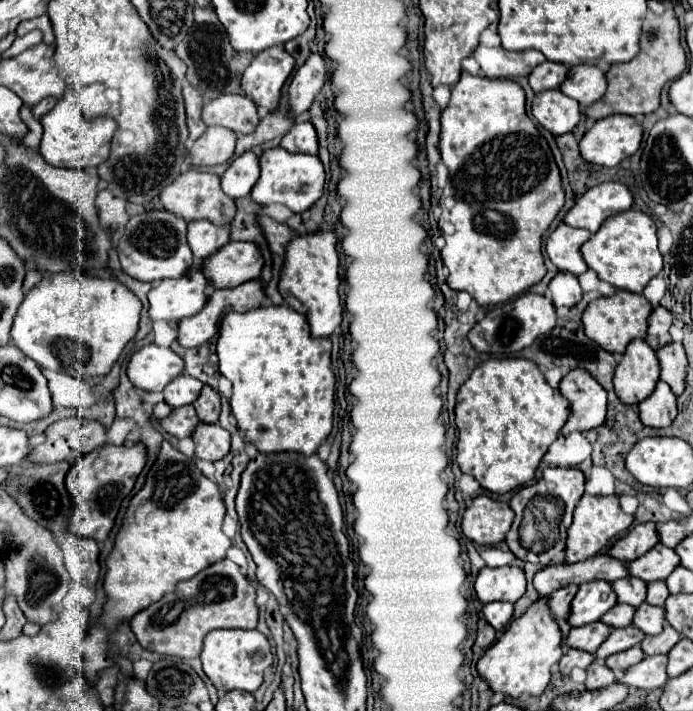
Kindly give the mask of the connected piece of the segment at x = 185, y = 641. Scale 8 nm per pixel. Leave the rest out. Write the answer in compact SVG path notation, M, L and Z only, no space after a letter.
M220 560L198 572L194 578L180 582L176 590L166 594L160 602L140 610L130 620L130 626L146 650L178 658L198 658L202 640L210 630L256 628L258 606L254 604L254 596L256 590L252 586L250 594L250 582L242 576L240 568L232 560Z

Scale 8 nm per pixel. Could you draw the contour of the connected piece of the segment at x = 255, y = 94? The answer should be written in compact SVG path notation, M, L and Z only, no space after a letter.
M274 46L258 52L242 76L244 92L258 104L274 110L280 100L280 90L294 70L294 58L284 46Z

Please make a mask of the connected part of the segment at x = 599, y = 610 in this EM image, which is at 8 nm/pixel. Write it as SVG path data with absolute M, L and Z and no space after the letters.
M604 580L586 582L580 586L578 594L572 600L570 614L566 622L576 628L590 622L598 622L602 614L606 614L610 608L614 608L618 600L614 598L614 590L610 590L610 584Z

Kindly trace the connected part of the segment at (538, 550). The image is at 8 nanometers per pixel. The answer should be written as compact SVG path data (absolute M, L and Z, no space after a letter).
M544 468L542 476L530 484L520 488L512 500L510 508L516 512L512 528L506 536L508 548L526 550L526 554L560 554L566 548L566 530L572 524L572 514L578 500L584 494L584 474L578 468Z

